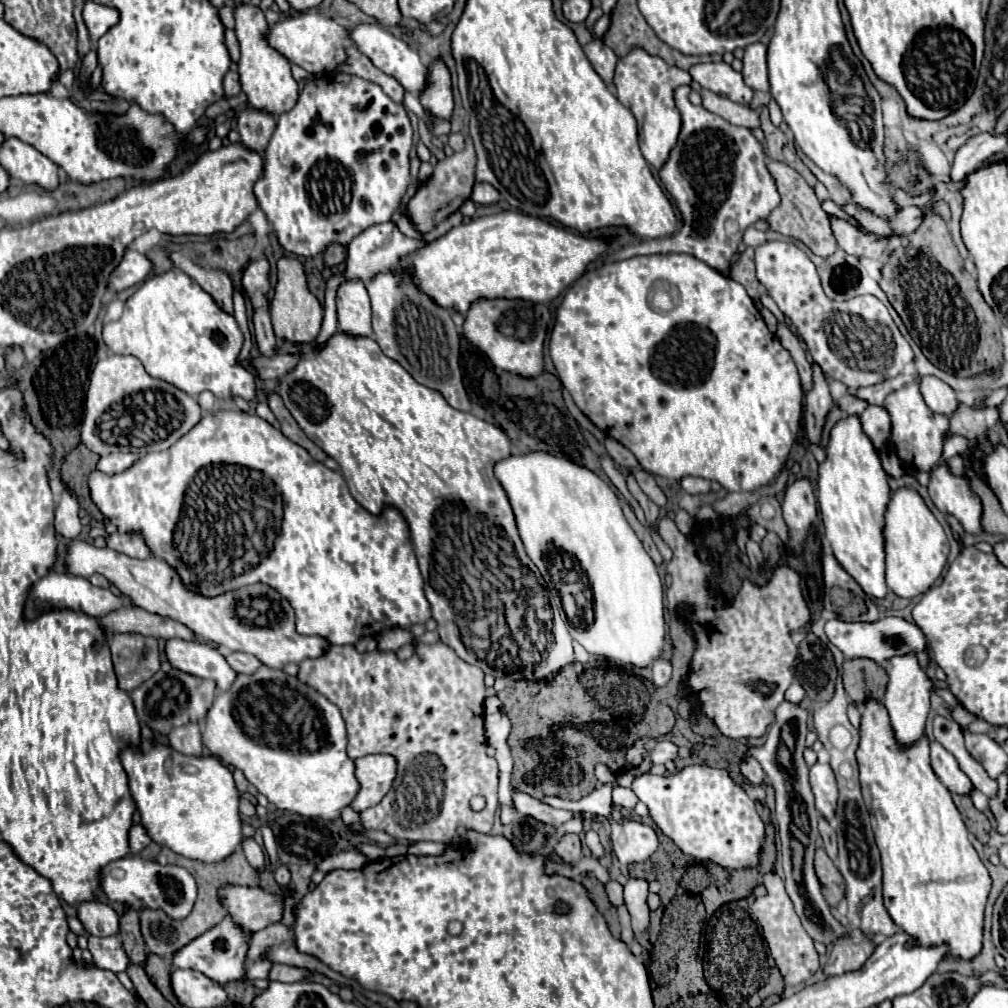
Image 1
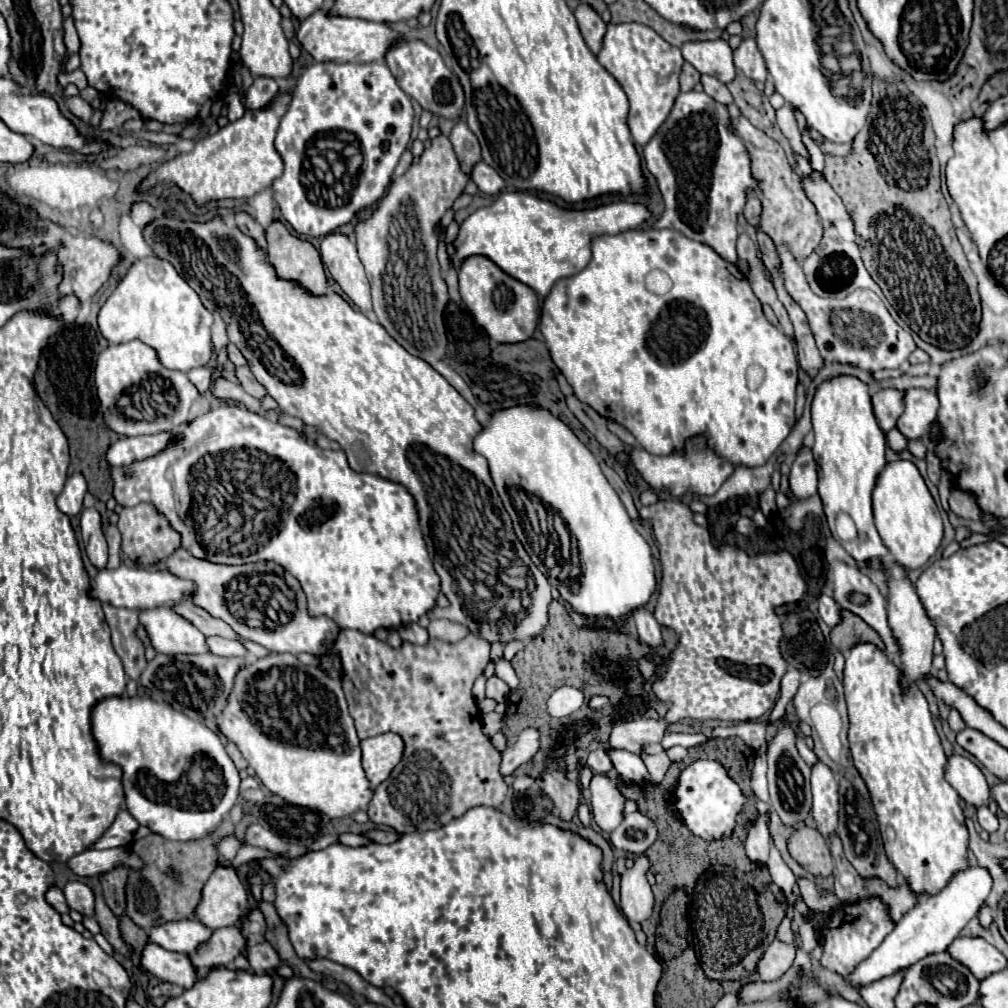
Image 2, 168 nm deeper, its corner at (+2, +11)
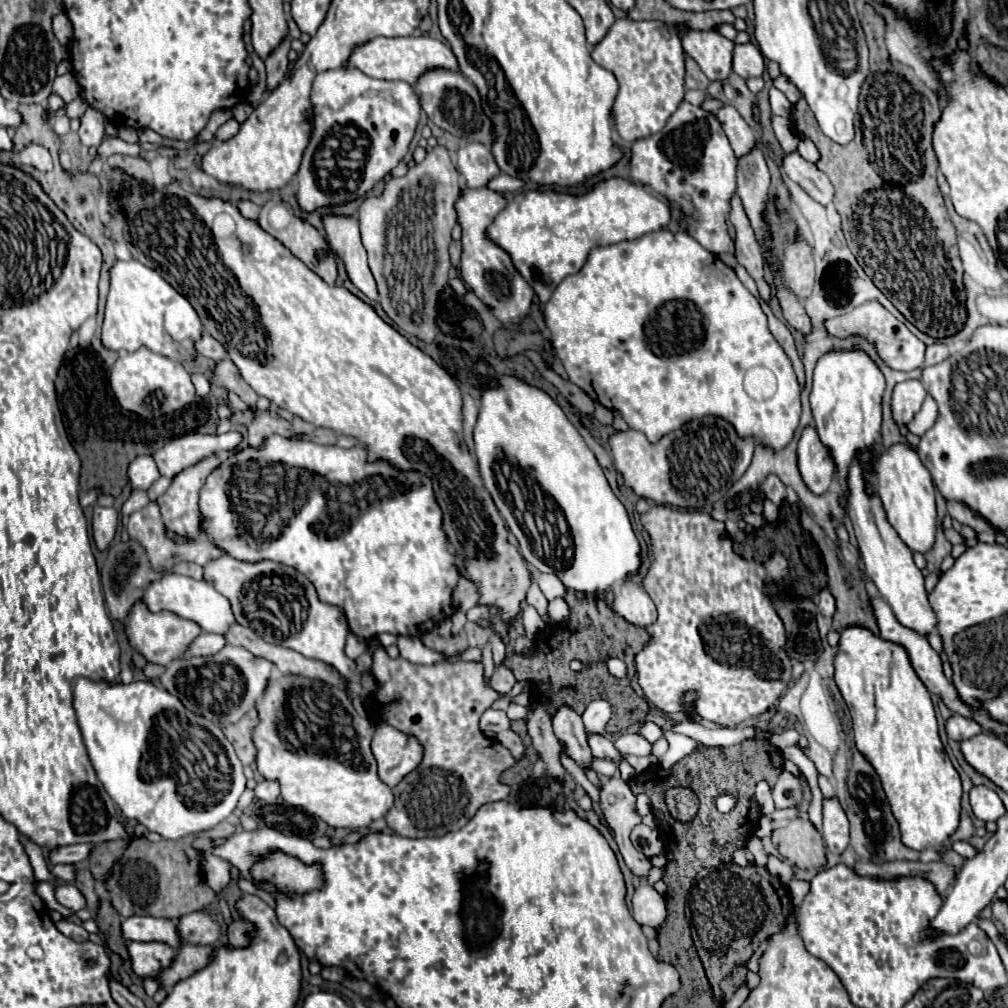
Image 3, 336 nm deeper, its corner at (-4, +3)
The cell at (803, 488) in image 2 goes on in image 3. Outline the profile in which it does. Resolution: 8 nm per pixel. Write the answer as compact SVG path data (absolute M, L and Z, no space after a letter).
M807 426L801 432L797 456L799 456L799 470L807 488L813 494L827 492L827 488L835 478L835 462L831 460L827 448L823 448L823 442L819 440L813 426Z

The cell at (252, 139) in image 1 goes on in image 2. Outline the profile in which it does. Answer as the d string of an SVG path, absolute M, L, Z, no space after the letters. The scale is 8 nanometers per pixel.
M255 78L253 86L245 92L245 110L267 108L279 94L277 82L271 78Z

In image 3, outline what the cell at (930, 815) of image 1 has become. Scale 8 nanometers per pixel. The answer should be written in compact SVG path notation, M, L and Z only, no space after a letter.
M863 626L843 628L835 650L835 682L853 720L855 744L881 778L893 816L899 822L903 844L913 850L933 848L941 852L943 842L947 842L959 826L961 780L939 740L931 696L925 684L919 680L917 672L911 668L907 652L903 652L899 644L891 644Z

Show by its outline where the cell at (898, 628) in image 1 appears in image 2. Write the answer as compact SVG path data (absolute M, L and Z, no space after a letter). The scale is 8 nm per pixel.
M823 594L819 598L819 614L823 618L823 622L829 626L829 628L835 628L837 624L841 624L841 610L839 606L835 604L835 600L827 594Z

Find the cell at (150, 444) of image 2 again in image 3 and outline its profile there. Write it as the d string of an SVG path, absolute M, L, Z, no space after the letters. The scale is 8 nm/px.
M229 430L225 434L185 434L171 440L153 454L161 476L173 478L183 468L193 466L215 452L233 452L243 442L243 434Z

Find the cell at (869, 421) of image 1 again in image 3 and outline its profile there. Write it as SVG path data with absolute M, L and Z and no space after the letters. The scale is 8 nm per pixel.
M921 380L899 382L893 390L893 400L891 400L895 422L899 426L909 424L913 420L915 412L921 408L925 396L927 396L927 390L923 388Z

